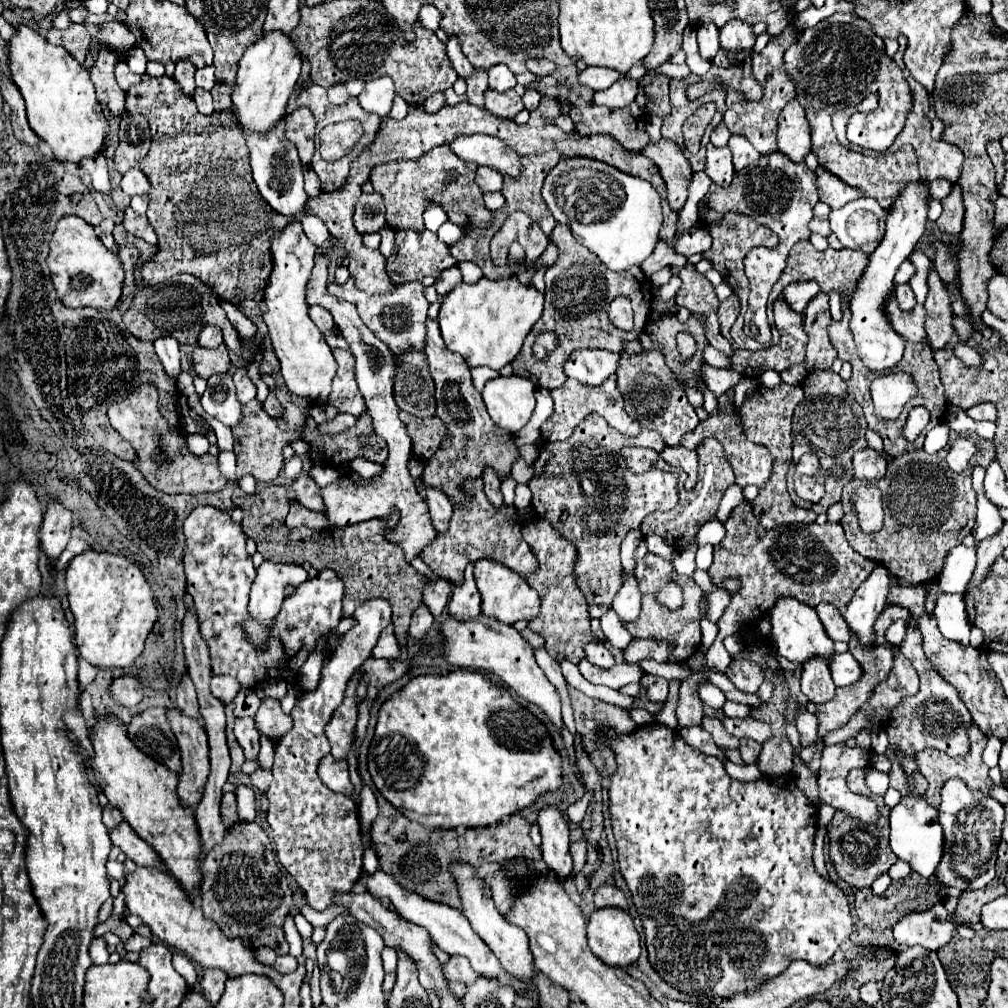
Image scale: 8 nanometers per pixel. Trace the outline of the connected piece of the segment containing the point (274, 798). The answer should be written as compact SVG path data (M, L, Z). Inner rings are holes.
M386 599L364 601L354 611L356 625L338 637L338 645L322 667L318 687L300 695L290 713L294 727L276 745L272 767L274 779L266 791L270 801L266 821L270 825L270 837L280 865L296 879L300 887L304 887L306 901L316 911L332 907L332 897L338 895L338 891L350 891L352 885L362 877L364 853L358 807L348 801L346 795L330 791L316 773L320 759L330 753L324 727L330 723L332 713L342 703L348 679L354 675L358 665L370 657L380 633L390 625L390 613L392 609Z

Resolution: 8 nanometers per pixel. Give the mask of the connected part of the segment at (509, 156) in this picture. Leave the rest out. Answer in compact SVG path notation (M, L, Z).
M458 135L448 145L462 161L474 161L476 165L490 167L510 177L520 175L520 155L500 139L490 135Z

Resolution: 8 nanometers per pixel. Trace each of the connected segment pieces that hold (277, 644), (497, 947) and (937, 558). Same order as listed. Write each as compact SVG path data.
M196 507L184 521L184 535L186 535L186 553L184 553L184 573L188 579L188 593L194 599L200 633L210 649L212 659L212 673L214 675L230 675L240 681L240 685L256 687L258 683L266 679L296 679L300 673L300 667L306 663L310 651L316 647L318 637L328 635L342 617L342 591L344 583L338 579L338 575L332 569L322 569L314 579L308 579L302 583L294 595L290 595L290 605L282 605L282 611L278 615L278 621L274 625L274 637L266 651L254 651L252 645L246 641L246 635L242 631L242 621L246 621L248 615L248 593L254 579L254 565L252 557L246 553L246 535L238 523L230 519L230 513L220 511L216 507Z
M452 861L450 863L450 871L452 871L452 877L454 877L456 885L458 885L458 895L462 899L462 913L470 921L472 929L486 941L486 945L500 959L502 967L508 973L512 973L514 977L518 977L526 985L534 985L534 975L536 975L534 973L534 959L532 959L532 953L528 949L528 937L526 937L526 933L520 927L508 923L500 915L500 911L496 909L496 905L492 901L490 887L486 887L486 881L482 877L478 877L478 871L470 863Z
M978 439L978 455L970 461L972 465L964 473L954 473L946 465L945 457L950 449L940 449L934 455L928 455L924 449L908 451L900 457L892 457L888 461L886 475L876 481L882 489L882 503L884 503L884 527L878 533L864 535L858 527L856 511L850 503L852 491L856 491L862 481L854 479L842 491L842 507L844 517L840 525L844 527L848 543L864 557L872 561L882 561L888 569L902 579L908 579L914 585L922 585L926 581L938 579L942 573L944 557L948 551L962 543L966 535L970 535L974 519L976 519L976 491L972 489L972 470L975 465L987 469L995 459L996 451L994 440Z

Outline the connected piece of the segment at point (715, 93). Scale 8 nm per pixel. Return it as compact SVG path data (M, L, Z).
M712 89L704 99L712 99L712 101L716 101L716 105L718 105L718 111L716 111L716 115L714 115L712 123L710 123L710 129L714 129L714 127L722 121L722 115L724 115L724 111L726 111L726 105L724 105L726 91L724 91L724 89Z

